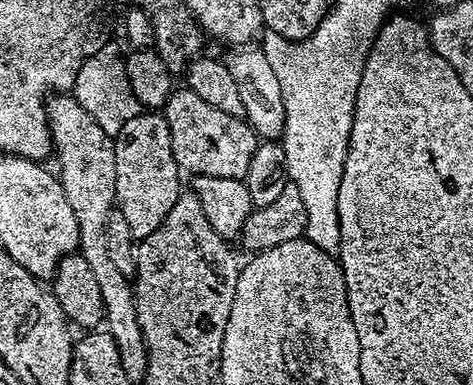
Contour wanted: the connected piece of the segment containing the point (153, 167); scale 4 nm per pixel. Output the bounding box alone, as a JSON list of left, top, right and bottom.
[113,109,181,240]

